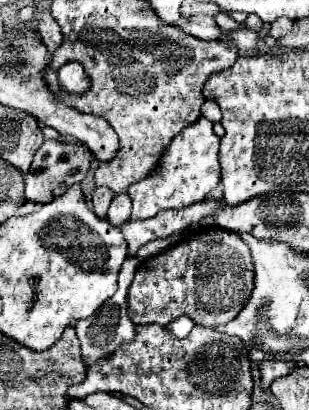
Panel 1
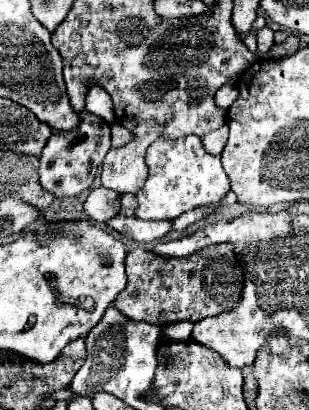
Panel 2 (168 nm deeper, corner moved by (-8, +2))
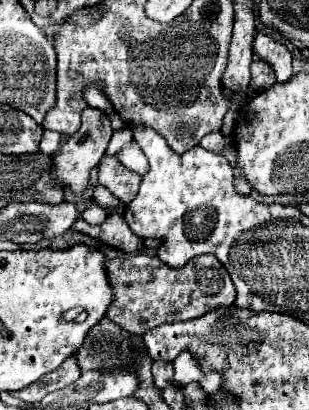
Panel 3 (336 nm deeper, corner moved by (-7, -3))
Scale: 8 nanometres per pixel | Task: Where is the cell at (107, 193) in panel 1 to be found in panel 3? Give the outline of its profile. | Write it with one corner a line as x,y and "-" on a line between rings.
91,205
91,207
87,207
83,211
83,219
87,223
91,223
91,225
101,225
107,219
107,215
105,215
105,211
103,211
101,205

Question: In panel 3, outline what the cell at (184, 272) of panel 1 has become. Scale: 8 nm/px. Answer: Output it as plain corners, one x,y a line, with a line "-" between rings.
139,253
121,261
107,261
105,271
113,287
113,309
107,309
107,317
135,335
143,335
145,331
163,323
197,319
205,315
207,309
231,305
235,301
235,287
231,277
215,255
199,255
193,257
187,265
173,269
155,255
151,257

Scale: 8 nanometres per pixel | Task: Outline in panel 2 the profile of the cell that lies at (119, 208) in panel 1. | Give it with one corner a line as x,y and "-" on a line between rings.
124,194
122,196
122,208
120,208
120,212
124,216
134,216
136,214
136,206
138,206
138,202
136,202
134,194

